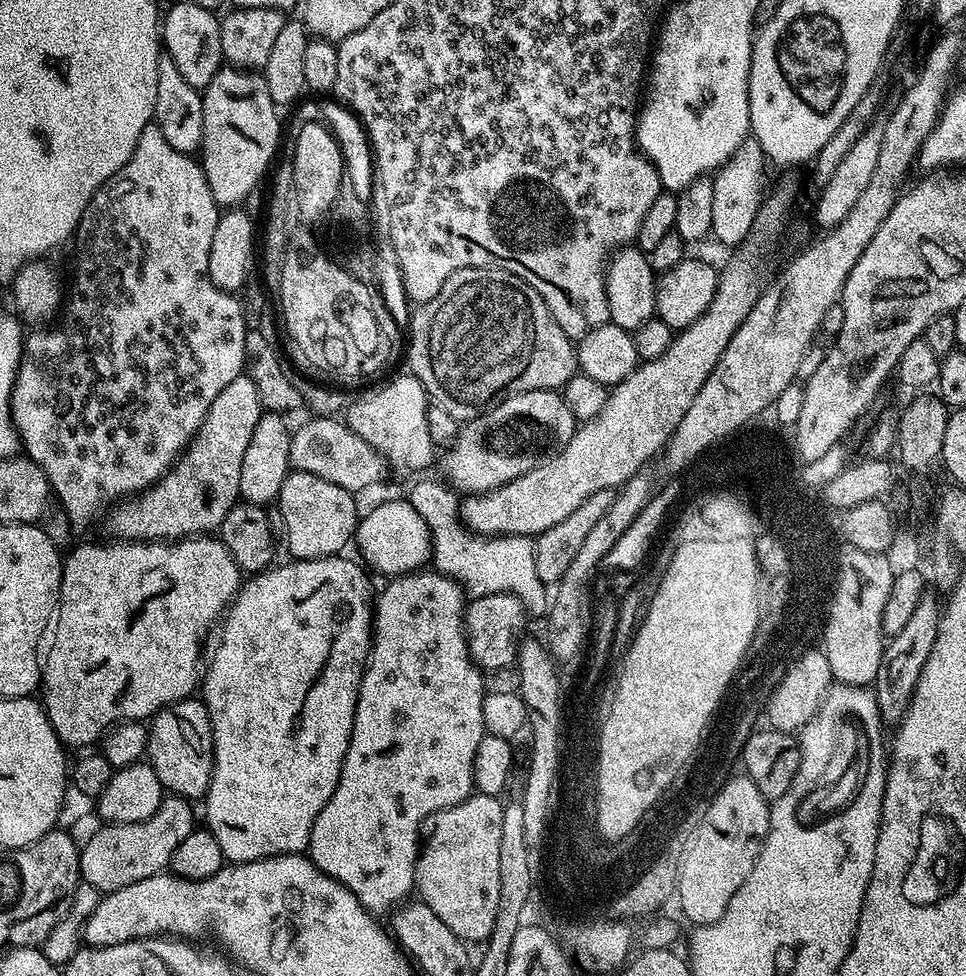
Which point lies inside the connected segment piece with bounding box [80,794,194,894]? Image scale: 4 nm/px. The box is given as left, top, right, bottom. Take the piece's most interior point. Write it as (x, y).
(119, 854)

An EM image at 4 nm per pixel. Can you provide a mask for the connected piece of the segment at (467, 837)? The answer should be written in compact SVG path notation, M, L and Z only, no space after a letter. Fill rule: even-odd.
M476 792L462 802L434 812L426 821L426 831L416 858L415 891L460 940L487 941L498 918L498 890L502 890L498 857L502 854L502 814L500 796Z

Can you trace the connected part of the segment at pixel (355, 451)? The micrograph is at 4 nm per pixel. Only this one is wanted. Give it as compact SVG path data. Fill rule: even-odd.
M330 416L308 418L300 429L292 432L290 465L297 472L309 472L318 478L326 478L326 482L334 482L334 486L342 486L353 494L360 494L363 488L378 483L384 472L386 473L386 461L380 452L374 450L374 446L370 446L362 438L358 438L358 434L354 434L354 430L350 430L343 419Z

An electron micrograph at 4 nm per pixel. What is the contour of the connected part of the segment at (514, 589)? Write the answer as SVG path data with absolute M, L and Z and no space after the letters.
M418 482L408 494L409 504L432 530L431 561L435 571L451 577L473 599L486 593L509 593L522 602L529 617L545 617L550 608L550 597L546 594L547 585L535 573L535 541L527 536L484 537L469 533L459 520L460 498L456 490L438 482Z

